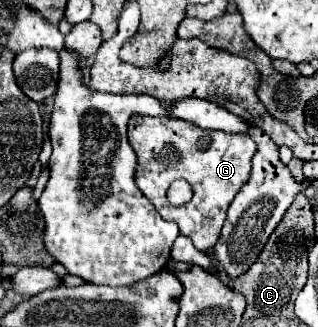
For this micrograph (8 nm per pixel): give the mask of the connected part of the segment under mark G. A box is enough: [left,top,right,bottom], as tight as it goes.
[128,116,256,252]

